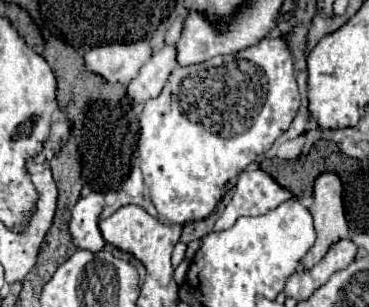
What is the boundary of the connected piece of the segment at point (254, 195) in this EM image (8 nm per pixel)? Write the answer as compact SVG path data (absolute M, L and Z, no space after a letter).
M244 171L238 177L230 205L222 211L212 231L230 229L242 215L264 215L276 209L280 203L288 201L290 197L292 195L264 171Z

